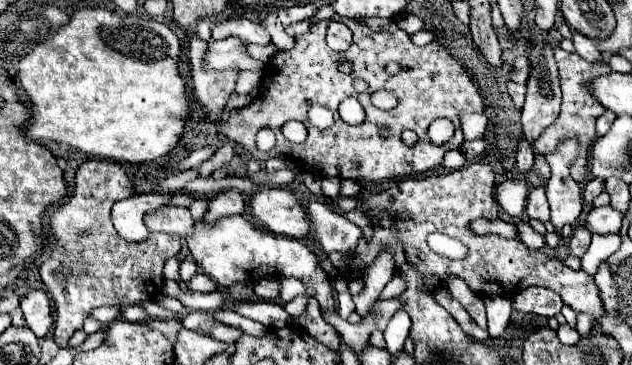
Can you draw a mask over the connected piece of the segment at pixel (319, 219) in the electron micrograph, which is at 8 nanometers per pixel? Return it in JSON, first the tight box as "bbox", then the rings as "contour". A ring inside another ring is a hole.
{"bbox":[307,201,363,253],"contour":[[[311,201],[307,207],[307,215],[311,219],[315,239],[327,253],[351,253],[363,237],[361,229],[355,223],[351,223],[343,215],[333,213],[325,203]]]}

